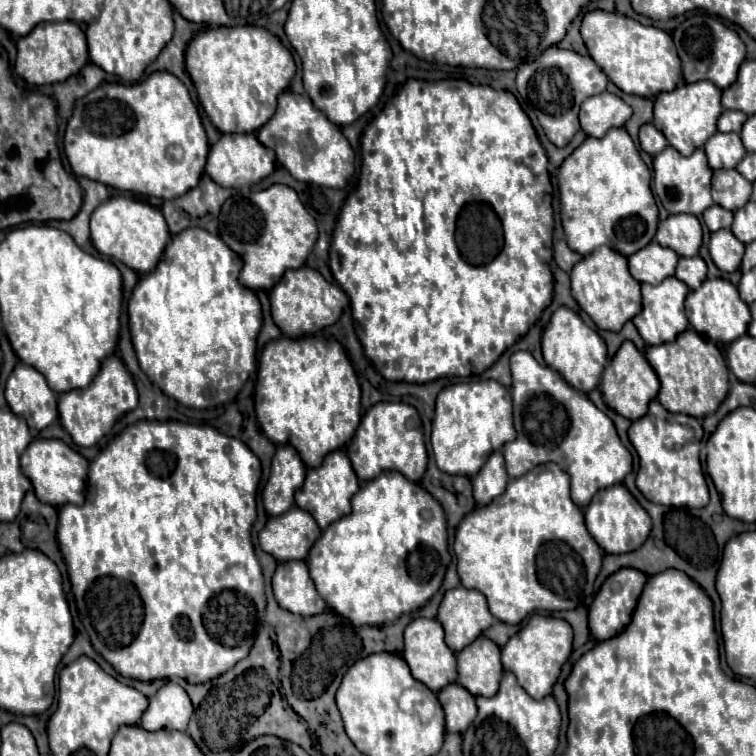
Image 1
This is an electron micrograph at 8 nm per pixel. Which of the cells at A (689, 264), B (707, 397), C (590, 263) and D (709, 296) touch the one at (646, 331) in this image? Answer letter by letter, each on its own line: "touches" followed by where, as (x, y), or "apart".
A: touches (683, 282)
B: touches (670, 341)
C: touches (640, 303)
D: touches (684, 310)

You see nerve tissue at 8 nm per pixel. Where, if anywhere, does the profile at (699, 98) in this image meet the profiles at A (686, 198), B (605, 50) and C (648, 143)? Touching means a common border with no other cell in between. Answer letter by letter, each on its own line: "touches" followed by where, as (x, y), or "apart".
A: touches (682, 153)
B: touches (667, 90)
C: touches (661, 133)

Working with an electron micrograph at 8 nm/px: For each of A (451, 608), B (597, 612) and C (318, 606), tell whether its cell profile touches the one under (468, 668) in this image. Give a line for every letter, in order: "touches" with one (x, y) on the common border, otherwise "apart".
A: touches (469, 644)
B: apart
C: apart

